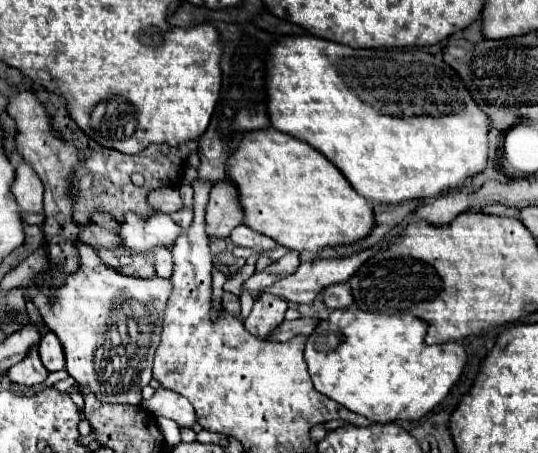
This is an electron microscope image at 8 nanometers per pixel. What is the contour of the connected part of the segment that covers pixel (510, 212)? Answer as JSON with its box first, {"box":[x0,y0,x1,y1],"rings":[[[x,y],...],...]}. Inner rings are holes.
{"box":[482,204,518,216],"rings":[[[490,204],[482,208],[484,214],[492,214],[492,216],[518,216],[516,208],[508,208],[504,204]]]}

